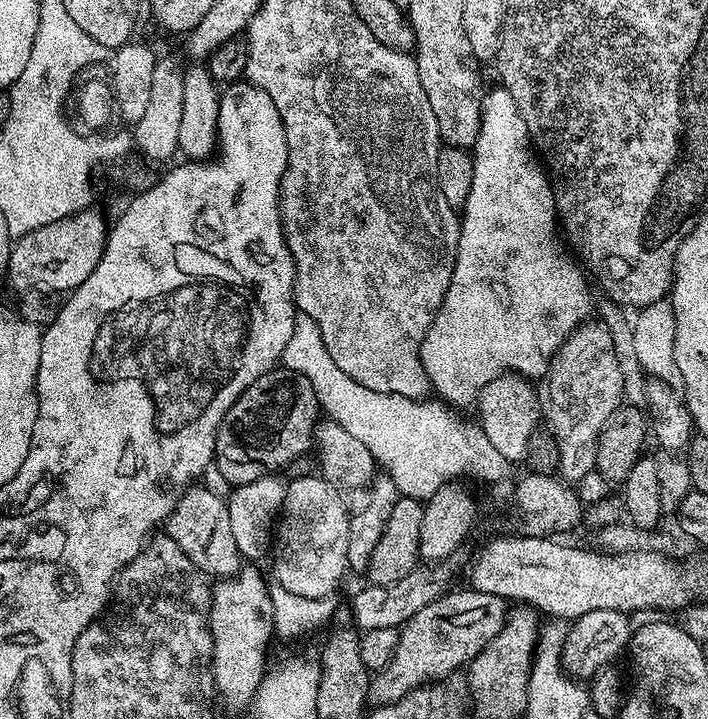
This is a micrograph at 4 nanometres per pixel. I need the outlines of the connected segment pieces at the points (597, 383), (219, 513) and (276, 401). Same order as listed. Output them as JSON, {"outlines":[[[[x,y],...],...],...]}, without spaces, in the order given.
{"outlines":[[[[585,322],[572,333],[572,337],[561,346],[552,360],[548,372],[538,384],[540,415],[547,431],[558,442],[558,472],[565,481],[578,482],[586,474],[596,471],[596,443],[616,409],[624,400],[622,373],[610,330],[601,322]]],[[[189,487],[188,491],[176,503],[176,509],[169,514],[166,521],[166,532],[182,546],[182,554],[194,562],[209,578],[231,578],[240,571],[242,557],[230,531],[230,514],[228,501],[222,495],[211,492],[208,488]]],[[[277,366],[257,378],[222,418],[220,428],[216,432],[214,468],[224,475],[228,486],[254,482],[259,476],[279,473],[279,468],[284,468],[287,464],[288,467],[295,465],[296,461],[305,455],[304,451],[313,447],[316,425],[321,416],[322,409],[314,394],[314,386],[309,380],[293,368]]]]}

